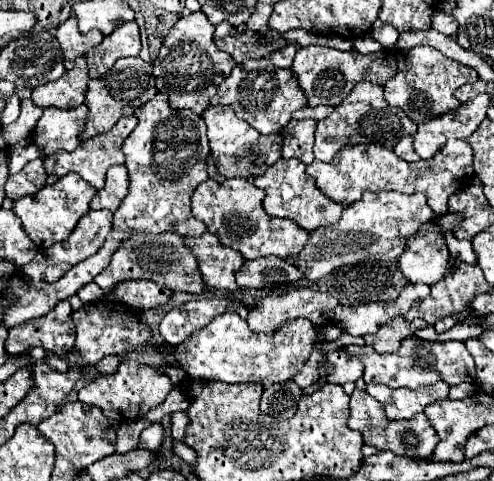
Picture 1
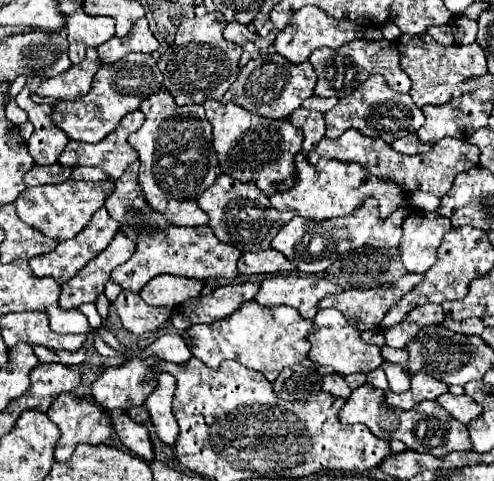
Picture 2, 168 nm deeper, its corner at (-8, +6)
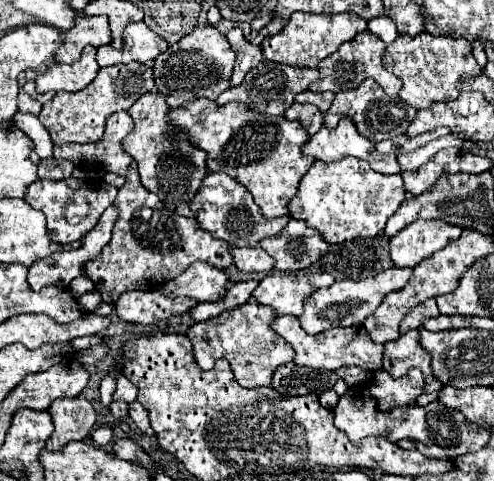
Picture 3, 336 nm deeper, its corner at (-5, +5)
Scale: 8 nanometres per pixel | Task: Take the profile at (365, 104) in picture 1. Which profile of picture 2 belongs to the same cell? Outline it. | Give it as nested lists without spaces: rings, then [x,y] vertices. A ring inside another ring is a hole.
[[[380,75],[368,77],[352,95],[338,101],[334,109],[326,113],[326,137],[336,139],[346,129],[358,129],[366,137],[384,139],[386,143],[392,143],[400,137],[406,137],[408,133],[416,133],[424,125],[422,109],[418,109],[408,93],[398,93],[394,89],[388,89],[388,83]]]

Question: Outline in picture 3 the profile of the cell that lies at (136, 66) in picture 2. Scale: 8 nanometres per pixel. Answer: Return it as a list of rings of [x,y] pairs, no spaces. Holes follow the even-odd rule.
[[[139,62],[115,64],[101,68],[97,78],[79,92],[57,92],[53,100],[43,104],[41,122],[51,134],[53,144],[79,144],[79,142],[97,142],[103,136],[105,120],[119,110],[129,110],[137,98],[145,92],[153,92],[153,70]],[[73,138],[91,138],[91,140],[73,140]]]

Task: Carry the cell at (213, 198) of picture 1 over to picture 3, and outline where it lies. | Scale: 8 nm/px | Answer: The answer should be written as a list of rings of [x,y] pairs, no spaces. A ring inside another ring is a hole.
[[[209,172],[203,182],[201,188],[197,190],[195,198],[191,200],[191,210],[195,212],[195,218],[199,222],[199,226],[213,234],[213,238],[221,238],[231,246],[259,246],[259,242],[267,236],[275,236],[279,234],[287,222],[289,216],[281,216],[281,218],[273,218],[267,220],[263,218],[259,206],[253,202],[253,196],[249,194],[249,190],[245,190],[245,186],[241,186],[239,182],[235,182],[233,178],[229,178],[227,174],[221,172]]]

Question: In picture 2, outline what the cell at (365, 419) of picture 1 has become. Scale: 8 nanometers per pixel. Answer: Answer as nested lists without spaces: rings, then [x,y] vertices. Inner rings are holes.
[[[364,383],[362,387],[352,391],[352,395],[348,397],[348,403],[342,407],[338,417],[342,423],[364,423],[380,439],[386,439],[386,441],[400,439],[412,451],[432,453],[436,457],[444,457],[450,451],[472,451],[466,425],[462,425],[452,415],[448,415],[438,401],[426,401],[426,413],[418,409],[400,411],[390,407],[384,401],[384,391],[370,383]]]

